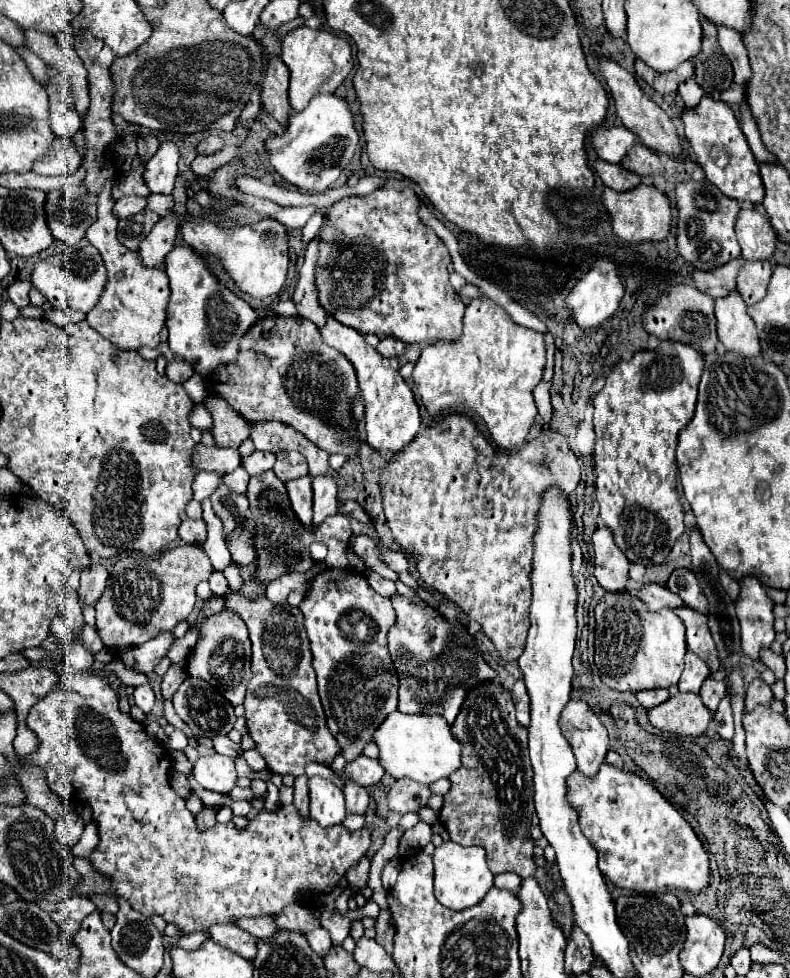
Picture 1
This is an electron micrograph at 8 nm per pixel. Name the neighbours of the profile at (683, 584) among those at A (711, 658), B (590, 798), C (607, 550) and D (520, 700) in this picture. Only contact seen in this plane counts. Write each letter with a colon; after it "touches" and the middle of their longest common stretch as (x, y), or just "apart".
A: touches (695, 610)
B: apart
C: apart
D: apart

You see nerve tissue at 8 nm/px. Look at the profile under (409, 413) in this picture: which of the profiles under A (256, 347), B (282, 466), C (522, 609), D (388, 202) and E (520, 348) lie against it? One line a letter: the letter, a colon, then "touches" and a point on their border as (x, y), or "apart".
A: touches (345, 357)
B: apart
C: touches (410, 441)
D: touches (345, 324)
E: touches (414, 390)

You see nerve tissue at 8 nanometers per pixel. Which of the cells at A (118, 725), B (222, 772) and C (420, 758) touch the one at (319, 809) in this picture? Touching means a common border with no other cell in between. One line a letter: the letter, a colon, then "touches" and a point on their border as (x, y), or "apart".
A: touches (323, 826)
B: apart
C: apart

